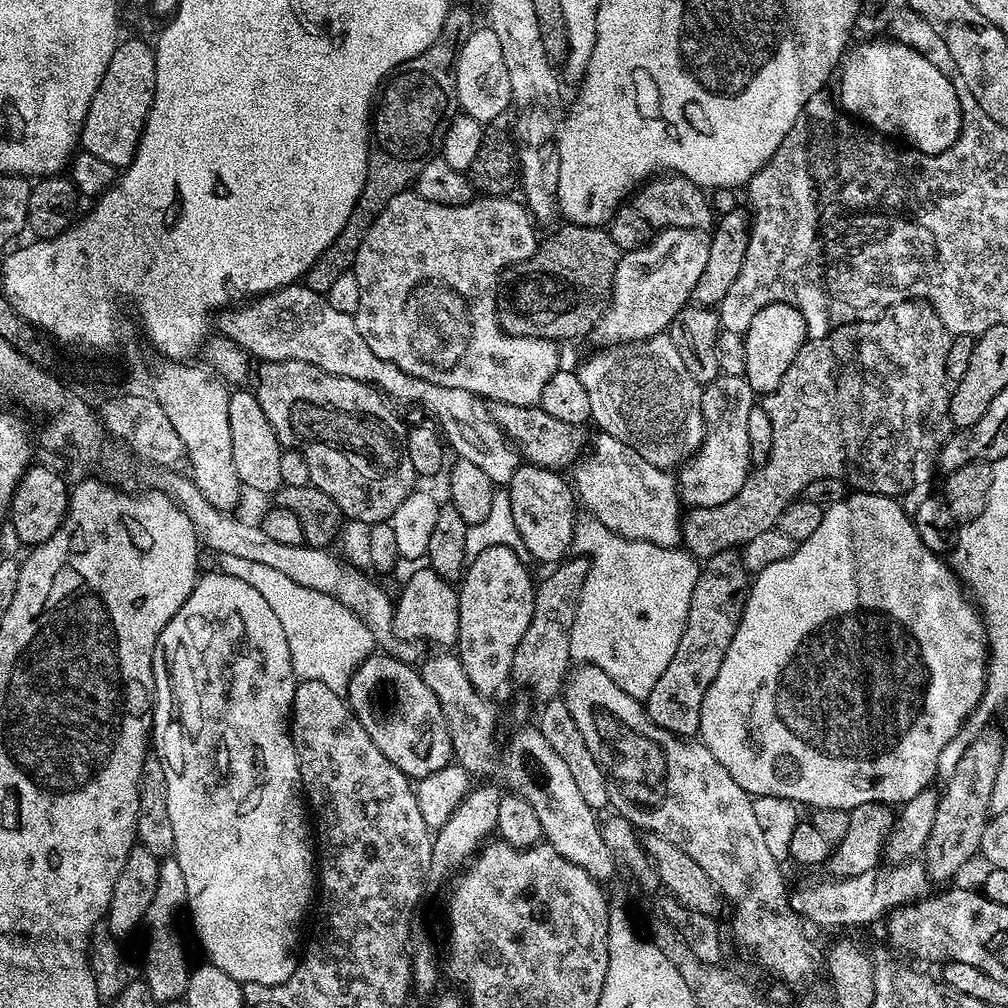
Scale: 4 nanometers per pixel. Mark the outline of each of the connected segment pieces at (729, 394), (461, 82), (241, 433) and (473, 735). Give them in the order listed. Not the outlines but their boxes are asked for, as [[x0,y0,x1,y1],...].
[[678,374,758,508],[454,26,513,122],[228,390,285,494],[418,650,496,774]]

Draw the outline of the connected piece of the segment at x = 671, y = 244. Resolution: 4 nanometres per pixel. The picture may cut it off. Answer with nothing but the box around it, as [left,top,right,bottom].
[595,228,709,345]

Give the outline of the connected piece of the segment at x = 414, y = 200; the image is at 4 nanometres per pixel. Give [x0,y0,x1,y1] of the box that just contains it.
[350,190,561,408]

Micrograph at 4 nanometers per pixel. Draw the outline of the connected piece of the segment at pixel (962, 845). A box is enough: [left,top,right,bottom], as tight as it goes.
[922,730,1006,881]

